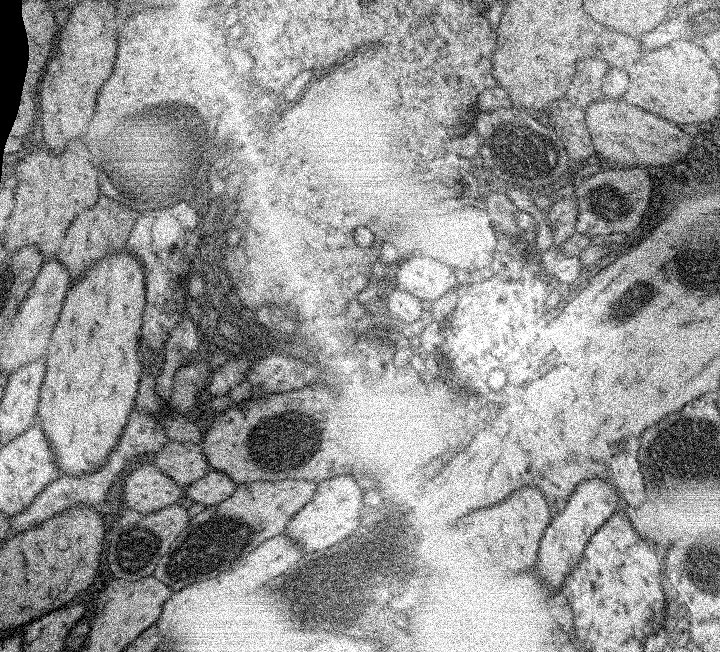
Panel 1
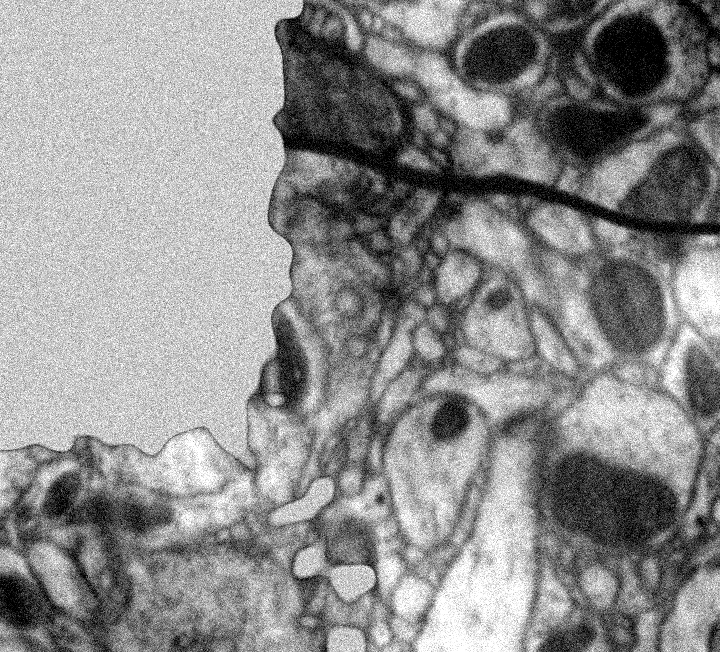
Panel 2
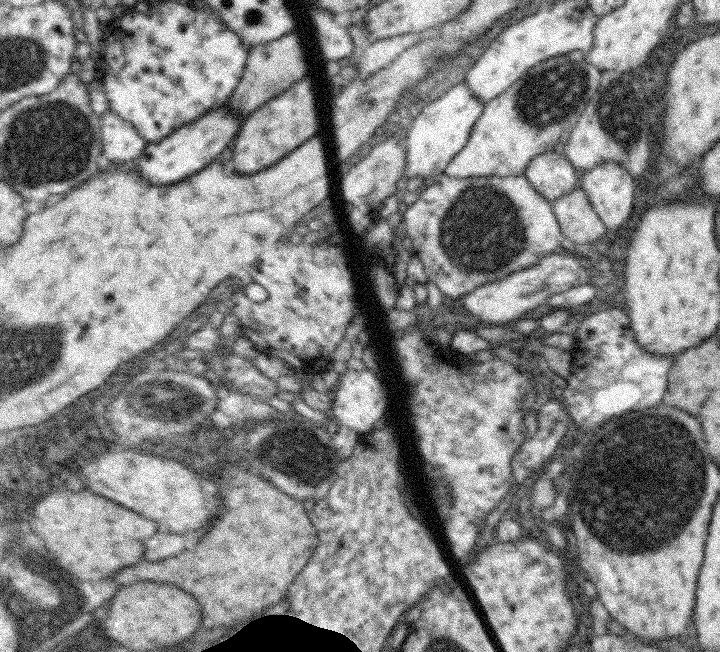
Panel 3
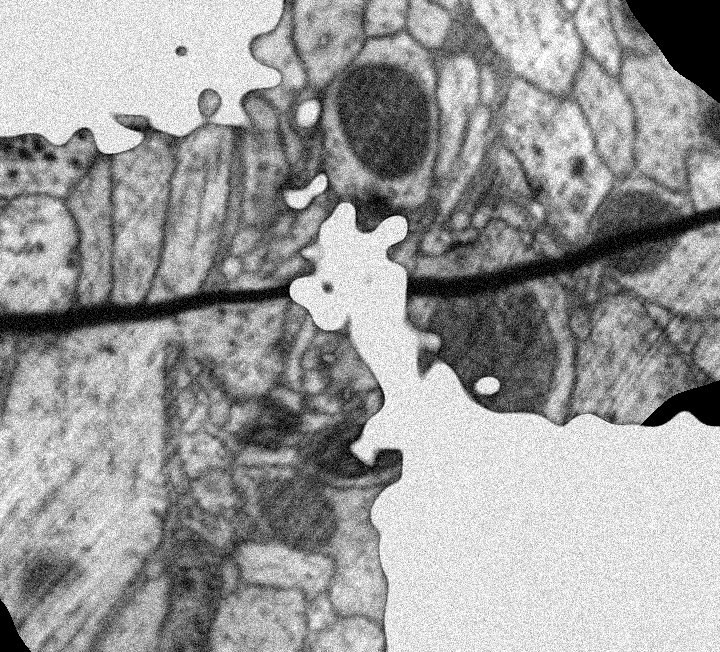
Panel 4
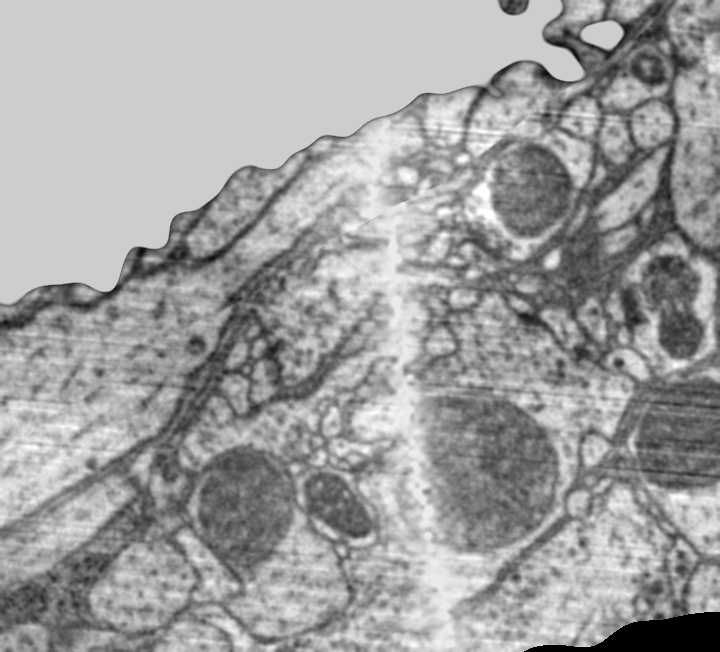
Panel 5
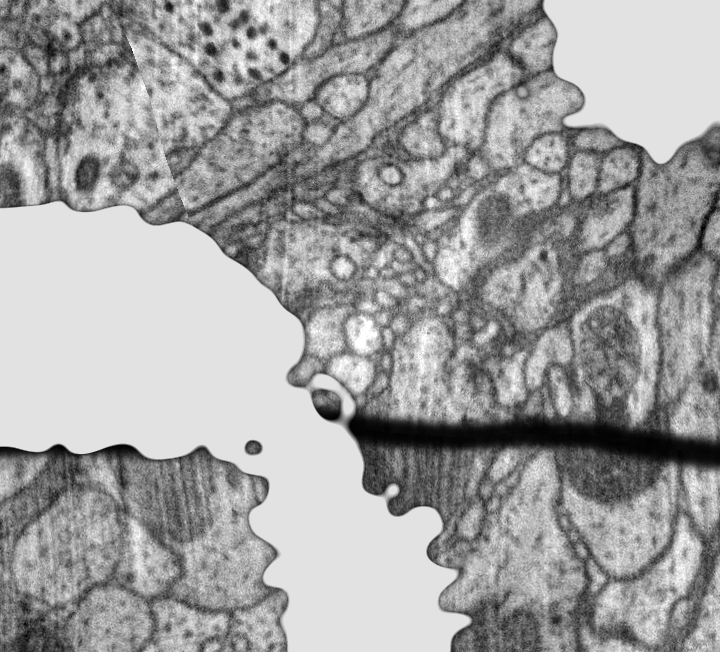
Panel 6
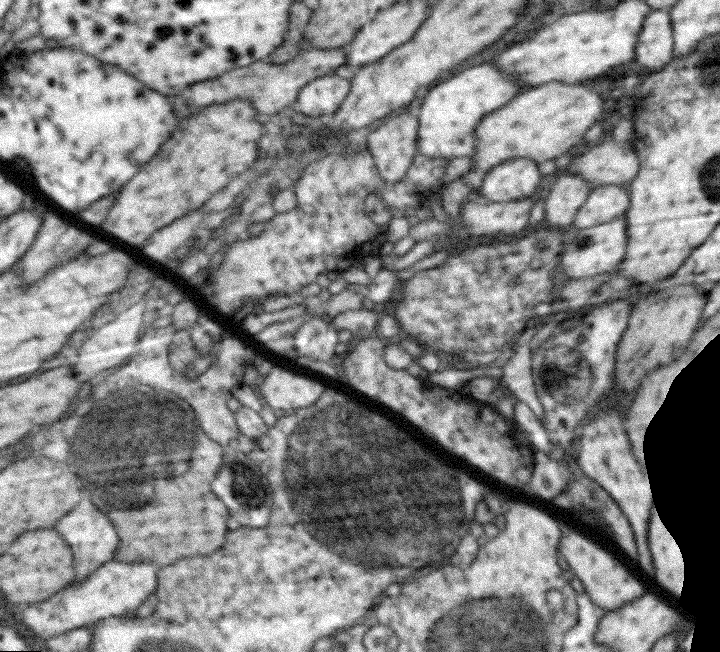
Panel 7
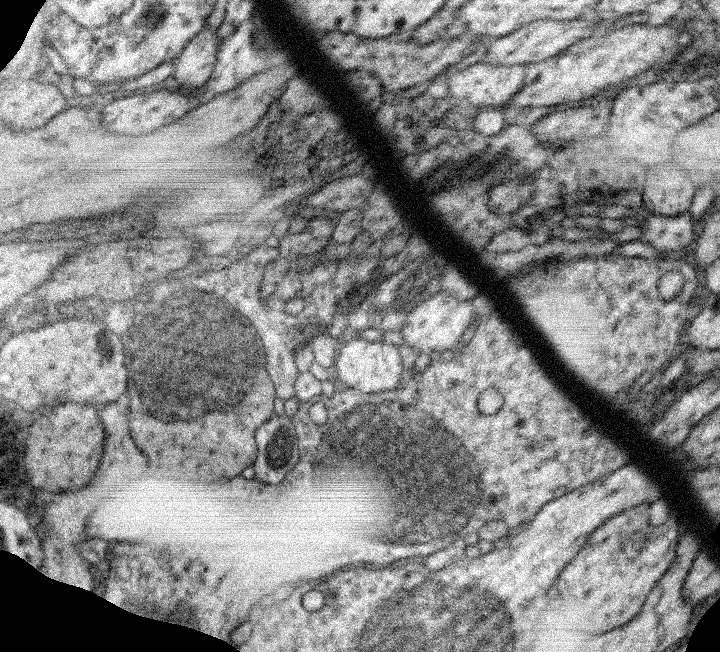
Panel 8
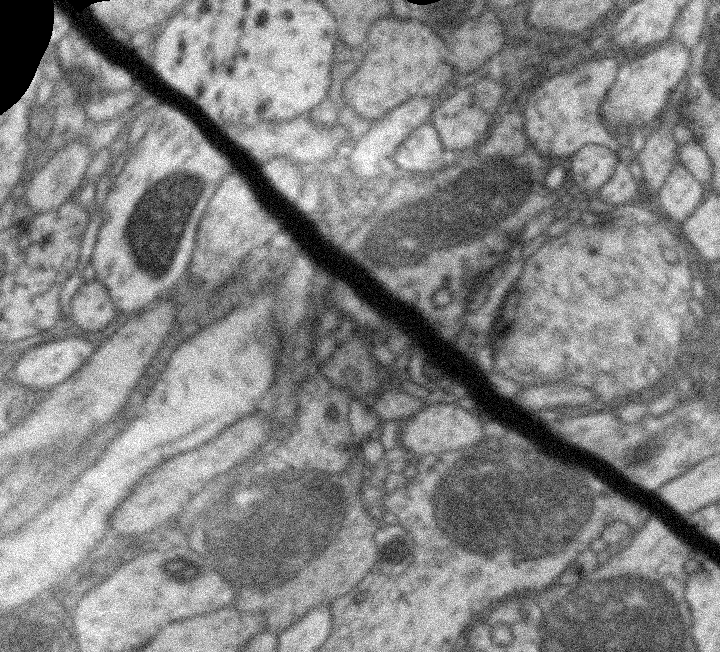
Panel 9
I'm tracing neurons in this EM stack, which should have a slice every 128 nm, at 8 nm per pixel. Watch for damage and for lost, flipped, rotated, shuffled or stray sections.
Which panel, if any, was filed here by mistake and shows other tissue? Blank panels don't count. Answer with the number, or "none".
2

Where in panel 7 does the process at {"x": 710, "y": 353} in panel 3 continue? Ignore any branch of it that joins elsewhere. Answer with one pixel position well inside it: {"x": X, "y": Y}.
{"x": 662, "y": 323}

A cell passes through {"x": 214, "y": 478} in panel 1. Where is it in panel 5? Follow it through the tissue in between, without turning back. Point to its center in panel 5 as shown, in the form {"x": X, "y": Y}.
{"x": 583, "y": 118}

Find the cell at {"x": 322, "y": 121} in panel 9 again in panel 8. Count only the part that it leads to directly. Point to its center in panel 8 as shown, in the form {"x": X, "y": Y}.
{"x": 431, "y": 33}

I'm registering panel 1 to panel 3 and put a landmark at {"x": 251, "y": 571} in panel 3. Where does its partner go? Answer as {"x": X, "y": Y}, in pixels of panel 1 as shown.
{"x": 545, "y": 40}

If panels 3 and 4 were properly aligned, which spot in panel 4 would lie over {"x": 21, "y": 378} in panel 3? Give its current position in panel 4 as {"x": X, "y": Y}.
{"x": 113, "y": 533}

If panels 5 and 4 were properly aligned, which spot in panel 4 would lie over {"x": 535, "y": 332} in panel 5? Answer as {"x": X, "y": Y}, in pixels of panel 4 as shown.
{"x": 472, "y": 252}

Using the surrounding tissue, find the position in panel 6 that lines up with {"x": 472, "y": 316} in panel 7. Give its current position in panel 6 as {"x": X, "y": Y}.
{"x": 520, "y": 282}

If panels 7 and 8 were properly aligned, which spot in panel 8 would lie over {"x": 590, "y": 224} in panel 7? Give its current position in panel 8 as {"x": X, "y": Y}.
{"x": 714, "y": 289}

